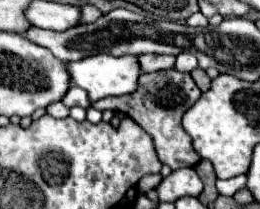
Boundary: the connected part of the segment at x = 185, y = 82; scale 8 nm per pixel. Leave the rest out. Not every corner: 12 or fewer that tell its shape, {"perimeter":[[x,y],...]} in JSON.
{"perimeter":[[176,69],[144,73],[132,95],[92,107],[120,111],[154,141],[162,165],[194,167],[200,155],[182,115],[202,91]]}

